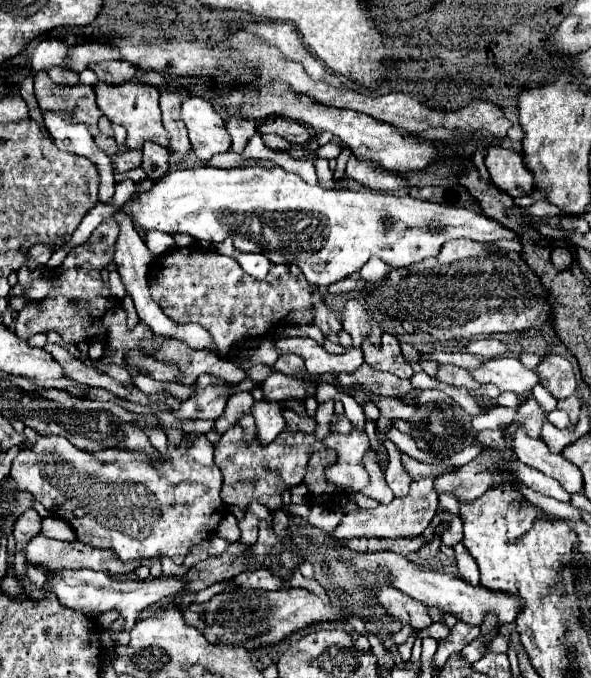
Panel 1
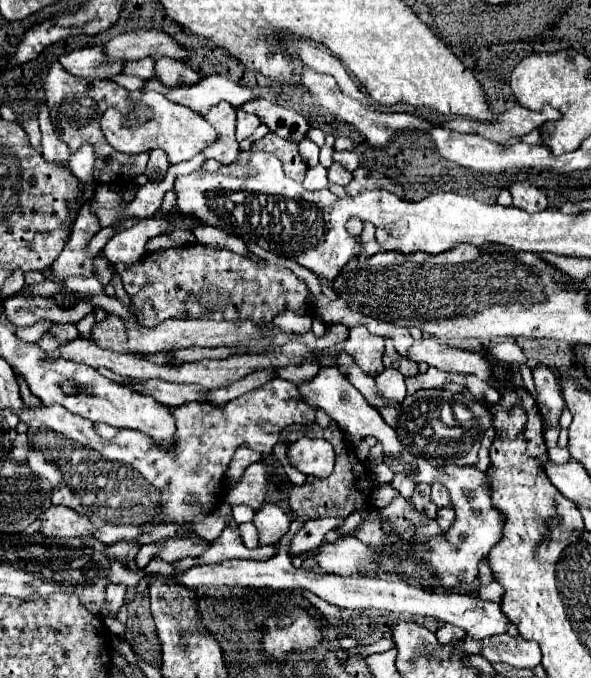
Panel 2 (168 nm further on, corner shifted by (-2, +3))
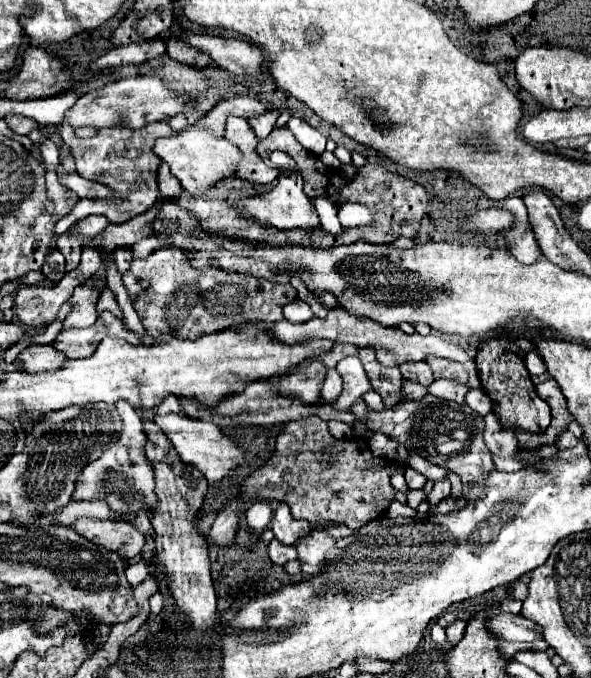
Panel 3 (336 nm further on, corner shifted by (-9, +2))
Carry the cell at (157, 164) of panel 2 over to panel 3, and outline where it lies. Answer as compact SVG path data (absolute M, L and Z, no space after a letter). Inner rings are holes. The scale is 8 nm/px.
M164 162L158 172L158 184L160 184L160 200L174 200L182 196L182 186L178 184L178 178L170 172L170 168Z

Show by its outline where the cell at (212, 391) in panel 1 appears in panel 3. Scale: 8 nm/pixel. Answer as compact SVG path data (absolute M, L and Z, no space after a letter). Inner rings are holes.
M314 360L312 364L302 364L296 372L280 378L270 378L270 382L280 388L282 394L294 394L302 398L306 404L314 404L318 400L322 382L326 376L326 366L320 360Z

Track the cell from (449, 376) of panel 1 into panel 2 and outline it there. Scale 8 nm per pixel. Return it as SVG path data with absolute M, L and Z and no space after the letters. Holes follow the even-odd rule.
M429 367L427 373L419 373L407 379L407 395L413 395L419 389L441 389L445 383L464 384L465 375L453 373L441 373L435 367Z

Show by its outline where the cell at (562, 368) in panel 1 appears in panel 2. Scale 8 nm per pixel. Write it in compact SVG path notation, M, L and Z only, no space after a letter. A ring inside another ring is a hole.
M539 365L533 369L533 381L535 381L535 389L539 393L537 403L539 403L539 411L545 419L545 427L553 427L559 421L561 411L565 409L565 399L559 387L559 377L555 373L555 369Z

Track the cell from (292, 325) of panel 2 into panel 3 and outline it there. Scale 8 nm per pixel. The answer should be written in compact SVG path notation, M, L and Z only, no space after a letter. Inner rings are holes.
M296 298L296 300L292 300L292 302L288 302L288 304L284 306L284 318L292 320L292 322L296 322L296 324L306 322L306 320L310 320L312 316L314 316L314 314L312 314L310 306L308 306L304 300L300 300L300 298Z

